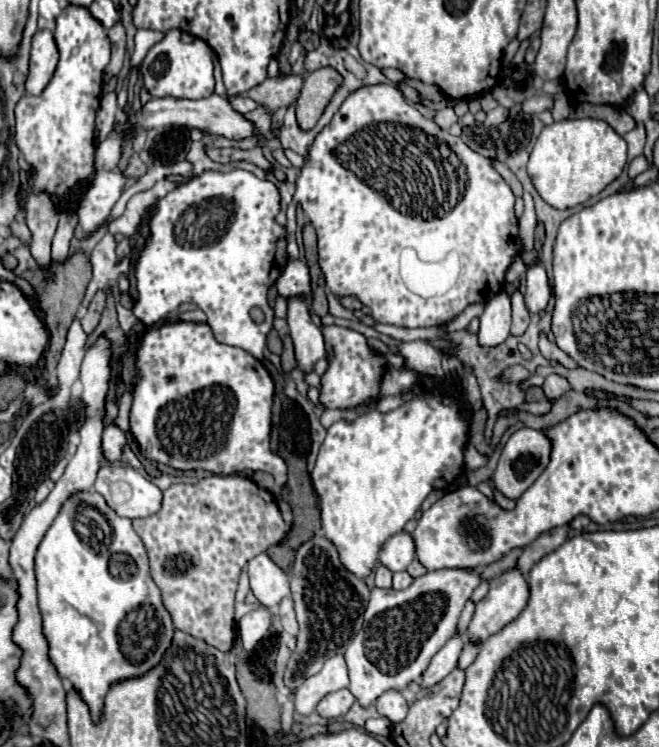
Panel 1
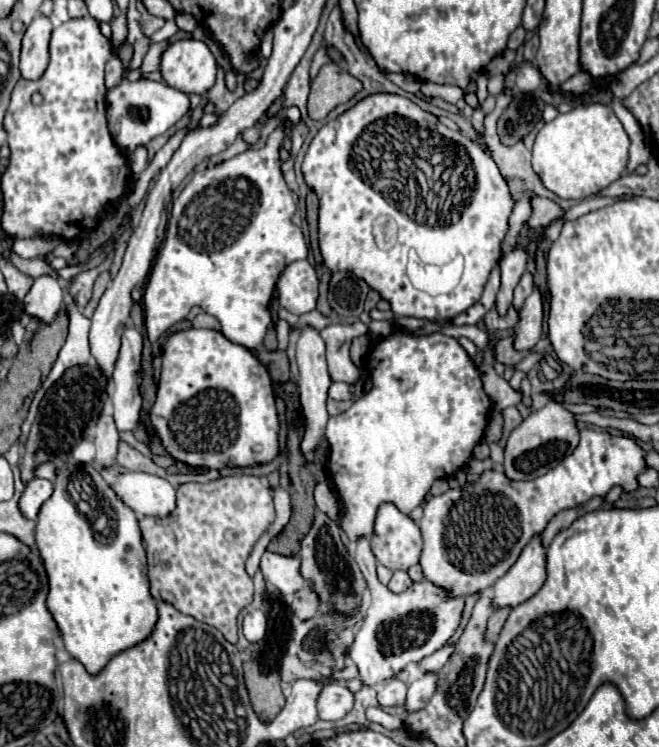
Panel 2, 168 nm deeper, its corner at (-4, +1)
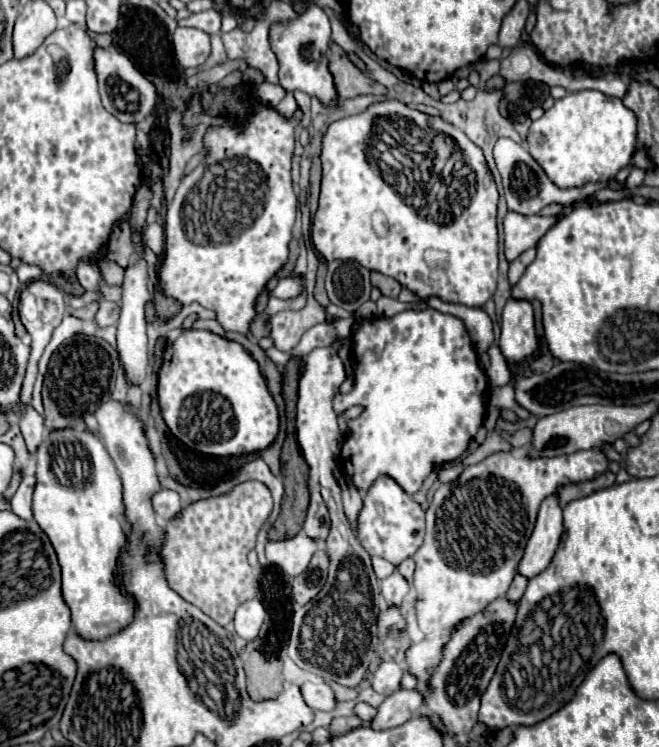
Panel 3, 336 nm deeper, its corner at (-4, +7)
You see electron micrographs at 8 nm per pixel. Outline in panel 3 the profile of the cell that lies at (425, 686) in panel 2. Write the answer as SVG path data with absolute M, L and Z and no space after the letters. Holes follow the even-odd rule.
M416 689L410 691L396 691L392 693L380 707L376 717L372 719L372 729L384 731L384 729L392 729L398 727L402 723L406 723L412 715L416 715L422 709L422 695Z

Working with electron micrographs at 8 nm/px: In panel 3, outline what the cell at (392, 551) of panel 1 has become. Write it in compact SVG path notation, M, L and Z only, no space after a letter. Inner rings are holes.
M378 477L372 489L362 499L362 509L356 519L356 537L370 555L378 555L392 565L400 565L412 557L424 539L424 511L392 477Z

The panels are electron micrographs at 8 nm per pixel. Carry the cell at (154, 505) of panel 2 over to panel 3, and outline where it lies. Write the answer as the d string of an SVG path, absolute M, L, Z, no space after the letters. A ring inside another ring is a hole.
M160 489L152 497L152 505L154 505L154 511L158 513L158 517L164 521L170 521L172 517L176 517L182 511L182 503L180 503L178 493L168 491L168 489Z

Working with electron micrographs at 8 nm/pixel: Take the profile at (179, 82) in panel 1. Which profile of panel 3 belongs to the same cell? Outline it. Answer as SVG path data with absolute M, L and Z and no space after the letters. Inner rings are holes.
M178 27L174 31L174 51L178 63L186 67L196 67L206 61L210 53L210 37L208 33L194 27Z

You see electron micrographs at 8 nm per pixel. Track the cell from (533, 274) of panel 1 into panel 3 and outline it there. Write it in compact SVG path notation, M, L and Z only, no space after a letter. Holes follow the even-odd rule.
M508 299L502 313L502 333L498 347L506 363L518 363L534 354L538 345L534 331L534 311L528 301Z

